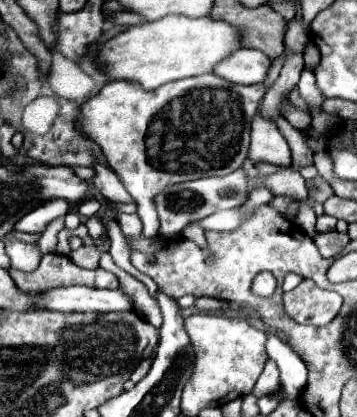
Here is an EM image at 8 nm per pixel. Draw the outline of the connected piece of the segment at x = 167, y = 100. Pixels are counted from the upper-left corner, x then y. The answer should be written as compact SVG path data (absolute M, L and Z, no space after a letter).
M216 74L176 80L152 92L136 82L114 80L82 104L78 128L102 148L110 168L134 198L144 234L158 236L156 194L170 184L238 170L248 156L250 122L264 92L264 84L232 84Z

